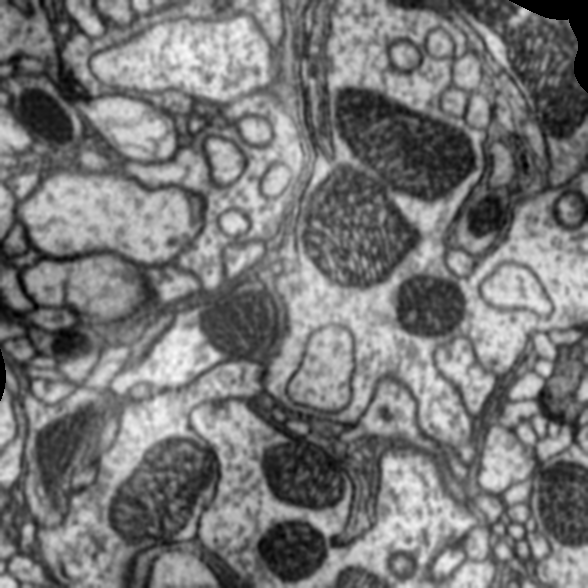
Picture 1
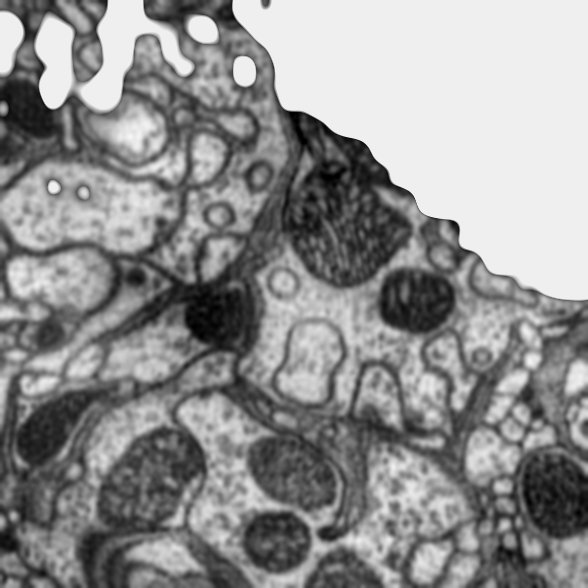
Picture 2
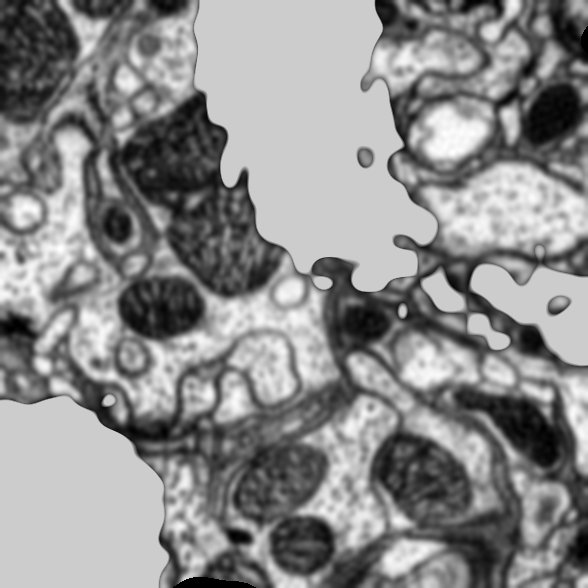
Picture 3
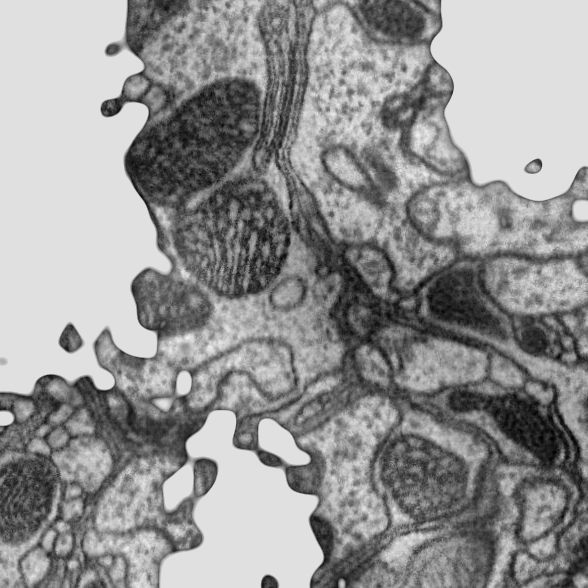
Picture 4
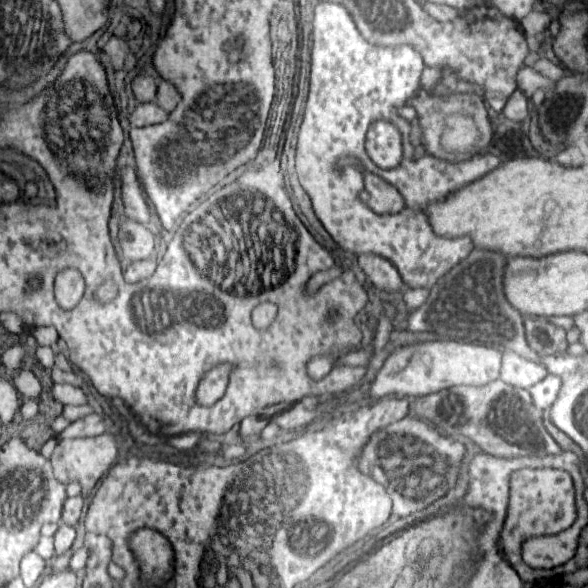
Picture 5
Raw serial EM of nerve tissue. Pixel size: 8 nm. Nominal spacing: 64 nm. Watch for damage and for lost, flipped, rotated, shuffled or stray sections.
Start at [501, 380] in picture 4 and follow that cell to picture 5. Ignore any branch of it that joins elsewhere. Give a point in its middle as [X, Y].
[517, 370]

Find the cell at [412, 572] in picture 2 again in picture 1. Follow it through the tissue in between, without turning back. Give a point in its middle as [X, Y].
[445, 563]

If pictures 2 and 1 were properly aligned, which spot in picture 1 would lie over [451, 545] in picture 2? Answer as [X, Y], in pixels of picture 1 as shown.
[464, 551]

